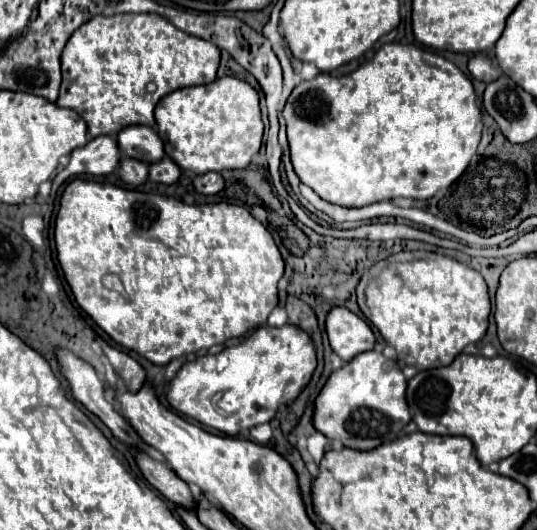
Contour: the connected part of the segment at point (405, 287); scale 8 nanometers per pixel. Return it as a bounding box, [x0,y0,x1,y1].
[365,251,491,369]

